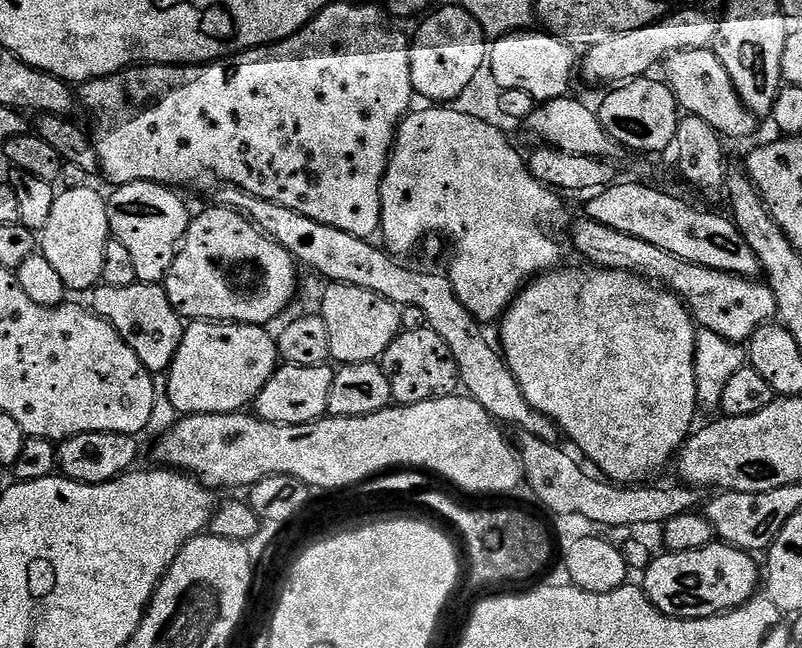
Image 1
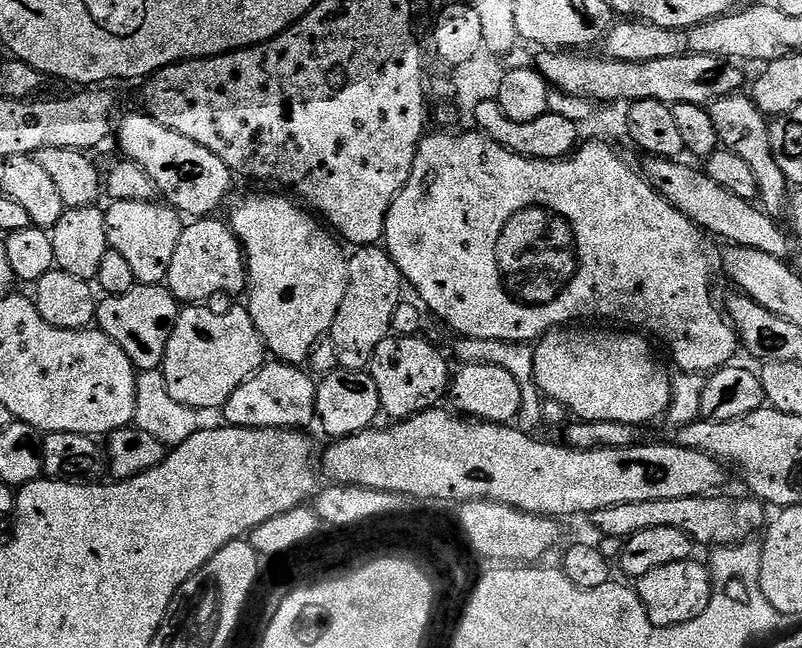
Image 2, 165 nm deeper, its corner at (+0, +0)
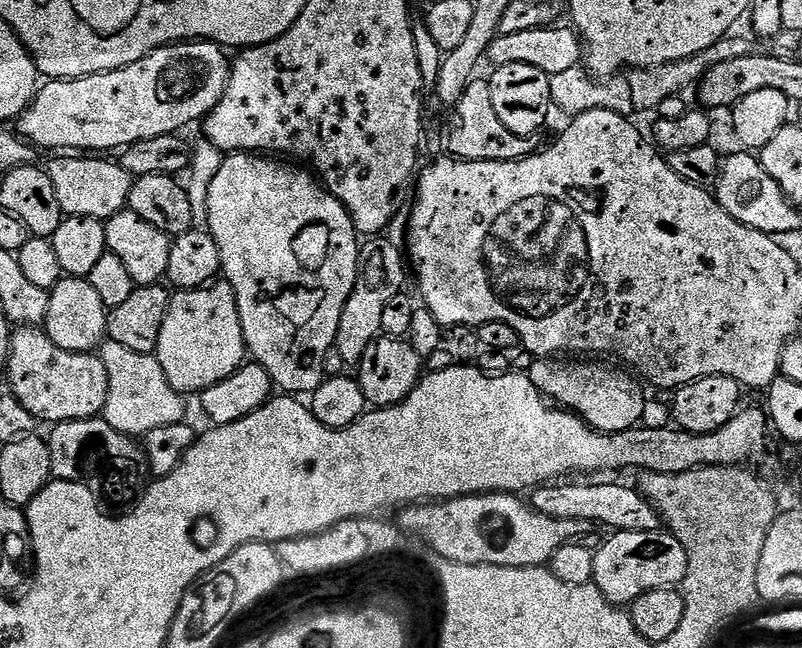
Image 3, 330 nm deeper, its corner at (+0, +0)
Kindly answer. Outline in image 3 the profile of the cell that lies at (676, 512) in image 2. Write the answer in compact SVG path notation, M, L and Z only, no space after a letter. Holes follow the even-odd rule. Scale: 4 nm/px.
M556 482L551 486L541 486L531 493L530 503L536 511L553 516L559 520L585 520L601 529L617 532L659 532L662 528L660 511L645 498L643 492L635 487L627 488L624 484L568 484L572 482Z

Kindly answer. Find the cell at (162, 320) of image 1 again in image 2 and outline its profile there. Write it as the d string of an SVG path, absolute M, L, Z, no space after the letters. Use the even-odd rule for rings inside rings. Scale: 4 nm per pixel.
M136 284L126 294L104 296L96 305L95 323L122 350L141 373L159 369L164 362L170 334L180 317L182 304L164 284Z

